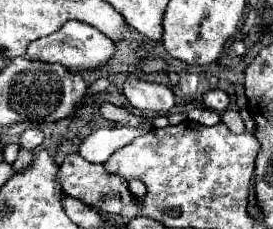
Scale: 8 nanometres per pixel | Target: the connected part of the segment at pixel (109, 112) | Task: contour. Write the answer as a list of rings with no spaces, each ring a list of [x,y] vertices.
[[[102,103],[100,109],[98,109],[98,113],[100,113],[104,119],[108,119],[108,121],[118,121],[118,123],[122,123],[122,125],[132,125],[132,127],[150,125],[150,121],[146,121],[144,117],[140,117],[140,115],[130,115],[130,113],[126,113],[126,109],[116,107],[116,105],[112,105],[112,103]]]

